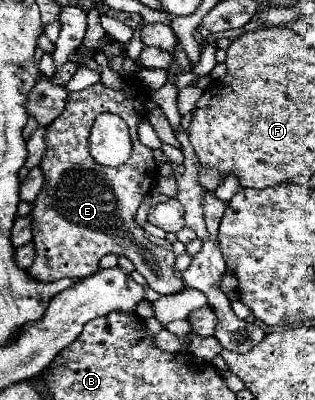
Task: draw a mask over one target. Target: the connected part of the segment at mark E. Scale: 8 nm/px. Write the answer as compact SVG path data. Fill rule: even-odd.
M123 77L121 89L105 87L99 81L83 91L69 93L63 113L47 127L47 151L41 159L45 183L31 211L37 257L27 275L35 281L51 283L63 277L89 277L97 271L103 255L115 253L129 258L153 291L169 295L183 287L181 273L173 271L175 255L171 243L152 237L135 221L143 197L157 179L153 149L145 147L137 135L147 103L149 89L141 87L139 79ZM129 129L133 133L133 153Z

